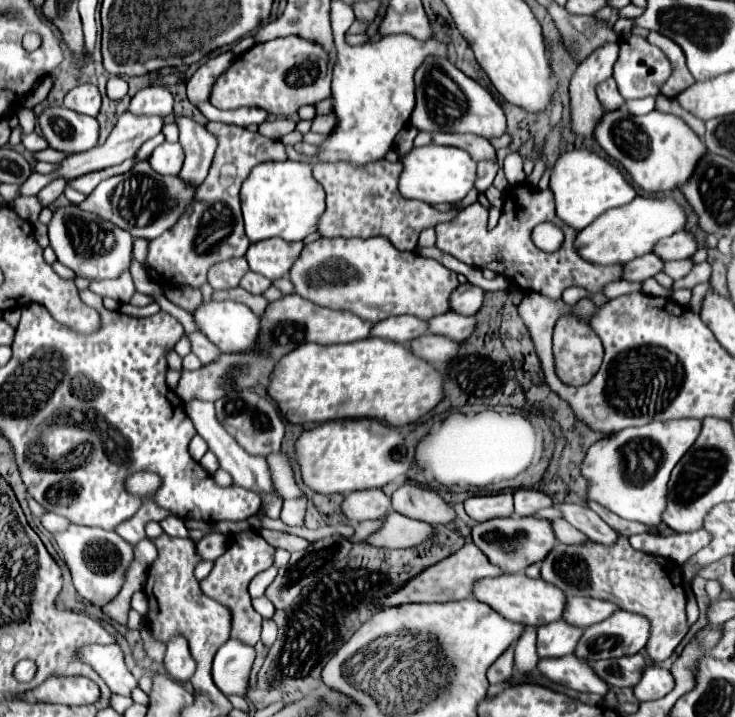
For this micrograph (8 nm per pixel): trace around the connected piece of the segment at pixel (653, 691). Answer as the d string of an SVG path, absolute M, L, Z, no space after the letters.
M652 663L646 667L640 683L634 687L634 695L638 701L654 701L658 697L664 697L674 689L672 673L668 667L660 663Z

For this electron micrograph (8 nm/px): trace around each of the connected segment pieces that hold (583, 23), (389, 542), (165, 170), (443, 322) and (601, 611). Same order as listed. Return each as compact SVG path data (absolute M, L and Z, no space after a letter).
M556 1L548 5L548 13L558 25L564 43L572 49L578 61L584 61L596 47L618 39L614 31L606 27L602 21L584 15L572 15L566 11L566 7L560 7Z
M388 513L382 527L368 535L364 543L382 549L412 549L416 545L428 543L436 537L436 529L424 521L404 517L402 513Z
M164 141L160 147L154 149L154 153L150 155L148 163L160 175L178 175L180 169L182 169L182 163L184 163L182 145L180 143Z
M448 311L440 317L430 319L430 333L444 335L454 341L466 341L476 331L476 315L460 315Z
M568 597L566 609L564 609L564 621L576 627L590 627L600 621L606 621L612 617L612 613L620 611L618 605L608 603L604 599L594 599L594 597Z

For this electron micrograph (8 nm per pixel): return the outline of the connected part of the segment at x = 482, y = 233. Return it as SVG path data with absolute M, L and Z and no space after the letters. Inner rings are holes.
M528 183L510 187L504 193L504 205L502 205L502 217L498 229L488 229L488 209L482 207L478 201L470 207L462 209L452 221L436 225L436 247L450 253L458 261L478 267L478 269L490 269L496 275L506 277L514 287L520 287L522 291L534 291L548 299L562 299L562 291L568 287L584 287L590 293L602 293L604 287L612 281L620 281L624 273L624 265L596 265L590 261L584 261L574 247L576 241L576 229L570 225L564 225L560 217L556 217L554 211L554 197L550 187L548 189L536 189ZM552 221L564 231L564 245L554 253L540 251L532 239L532 229L542 223Z

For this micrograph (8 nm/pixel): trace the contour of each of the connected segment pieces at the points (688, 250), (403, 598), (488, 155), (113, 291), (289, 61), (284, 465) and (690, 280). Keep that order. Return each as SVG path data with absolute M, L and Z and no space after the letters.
M678 231L672 237L660 239L654 247L656 255L660 255L664 261L688 259L696 253L696 249L698 249L698 241L690 231Z
M470 543L470 545L464 545L460 551L456 551L454 555L450 555L448 559L428 567L424 573L408 581L402 589L398 589L386 599L380 599L378 603L388 607L388 605L404 605L404 603L446 603L446 601L456 601L456 599L460 601L460 599L468 599L474 595L476 581L484 577L498 577L498 575L502 575L502 571L496 565L492 565L488 557L476 545Z
M434 133L432 141L436 145L452 145L452 147L460 147L464 151L468 151L474 161L480 159L496 159L496 151L494 147L488 143L488 139L472 135L472 133Z
M124 271L124 273L122 273L120 277L116 277L116 279L92 281L92 283L90 283L90 291L98 293L100 297L112 297L112 299L116 299L120 305L130 303L132 295L136 293L130 271Z
M280 37L268 43L256 43L234 59L232 67L216 79L210 103L218 109L262 107L272 115L294 115L302 105L316 105L330 97L332 63L326 51L300 37Z
M276 451L276 453L272 453L272 457L266 457L266 459L268 459L270 473L272 473L272 483L274 483L272 487L274 487L276 495L280 495L282 501L300 497L302 491L296 485L290 457L286 453L282 453L282 451Z
M698 263L698 265L694 265L694 269L692 269L686 277L678 279L678 281L672 285L672 291L674 291L674 289L680 289L680 287L692 289L696 283L710 281L710 277L712 277L712 267L710 267L708 263Z

